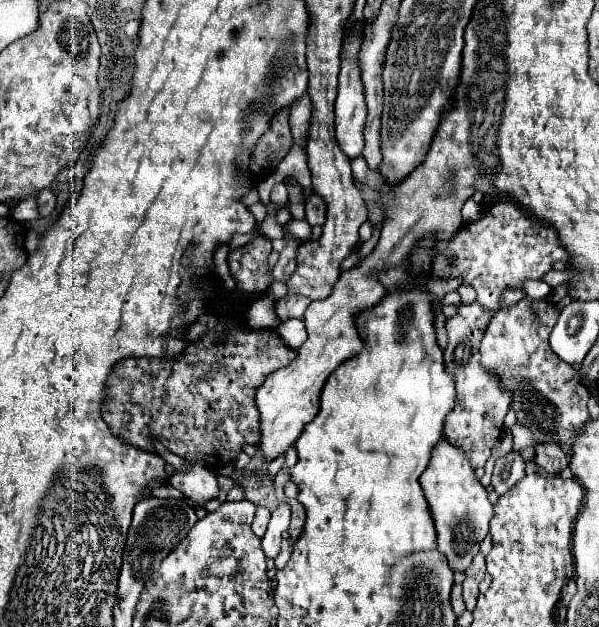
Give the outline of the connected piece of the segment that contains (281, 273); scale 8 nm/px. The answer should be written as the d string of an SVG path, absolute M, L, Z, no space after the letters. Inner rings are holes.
M285 232L285 248L281 250L279 262L273 268L273 278L275 280L289 280L291 278L291 274L297 268L297 256L295 256L297 248L299 248L299 238Z

